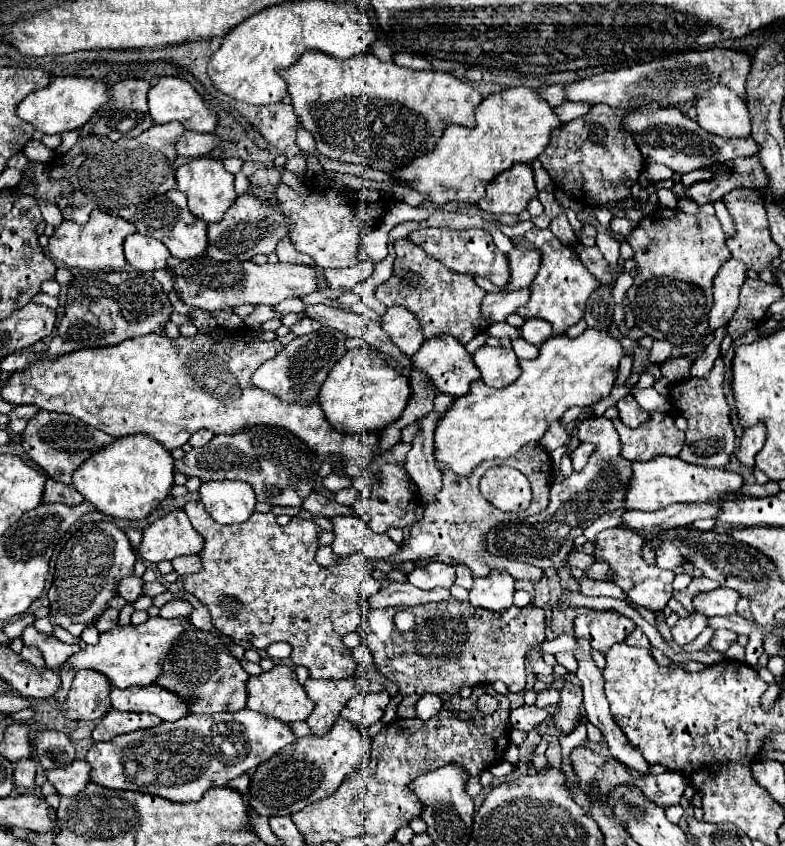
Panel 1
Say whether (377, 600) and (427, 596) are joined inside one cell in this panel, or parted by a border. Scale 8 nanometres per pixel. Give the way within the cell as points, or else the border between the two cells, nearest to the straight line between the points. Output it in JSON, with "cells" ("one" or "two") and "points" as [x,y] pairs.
{"cells":"one","points":[[396,597]]}

